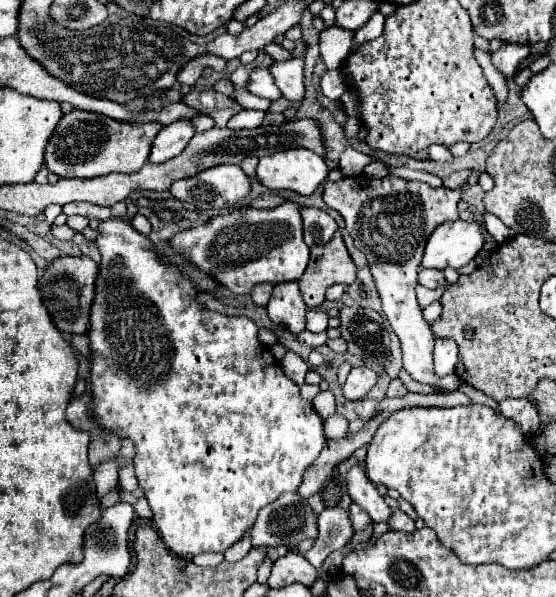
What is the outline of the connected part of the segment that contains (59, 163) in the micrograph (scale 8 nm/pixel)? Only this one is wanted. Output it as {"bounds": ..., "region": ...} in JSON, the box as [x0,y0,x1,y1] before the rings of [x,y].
{"bounds":[44,109,162,177],"region":[[[72,109],[62,115],[44,151],[44,165],[58,177],[100,177],[108,173],[136,173],[148,161],[152,141],[162,125],[124,125],[110,117]]]}

